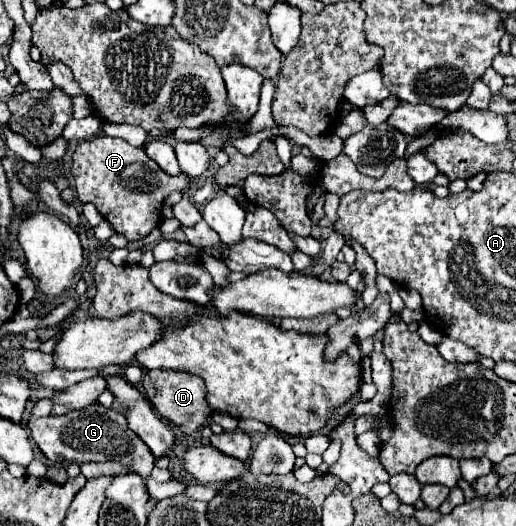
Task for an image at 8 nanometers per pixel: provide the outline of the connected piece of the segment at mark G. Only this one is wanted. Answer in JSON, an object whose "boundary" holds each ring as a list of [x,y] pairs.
{"boundary":[[[99,403],[87,407],[85,411],[71,411],[69,415],[63,417],[41,417],[29,419],[29,431],[31,431],[31,439],[37,443],[37,447],[41,449],[41,453],[51,461],[51,463],[89,463],[89,461],[117,461],[123,463],[127,467],[131,467],[133,471],[137,471],[143,479],[147,479],[151,475],[151,469],[155,465],[155,457],[149,451],[149,447],[145,447],[145,443],[141,439],[137,439],[137,435],[133,435],[127,429],[125,417],[113,409],[105,409]]]}

